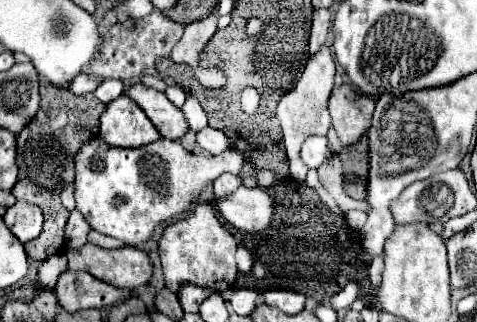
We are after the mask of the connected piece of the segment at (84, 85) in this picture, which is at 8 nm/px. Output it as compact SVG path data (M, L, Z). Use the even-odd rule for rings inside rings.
M78 74L72 82L68 82L68 90L74 92L74 94L88 94L88 92L94 92L98 88L98 80L94 80L92 76L86 76L86 74Z

